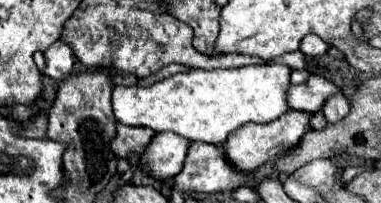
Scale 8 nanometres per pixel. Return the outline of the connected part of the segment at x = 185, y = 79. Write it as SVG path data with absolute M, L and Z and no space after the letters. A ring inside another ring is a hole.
M256 64L256 66L240 66L230 70L202 70L190 68L186 72L178 72L174 76L164 78L152 86L114 86L112 90L112 106L118 122L128 126L148 126L154 132L174 132L188 140L200 140L210 144L224 144L232 132L248 122L272 122L288 112L288 90L290 90L290 74L292 68L284 64Z

